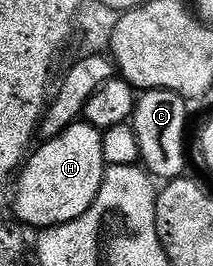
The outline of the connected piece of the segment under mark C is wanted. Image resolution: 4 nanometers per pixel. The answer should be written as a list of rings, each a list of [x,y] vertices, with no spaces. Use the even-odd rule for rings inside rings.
[[[170,89],[141,91],[135,99],[131,126],[140,147],[139,161],[151,177],[169,180],[179,177],[184,168],[184,130],[186,128],[187,101]]]

